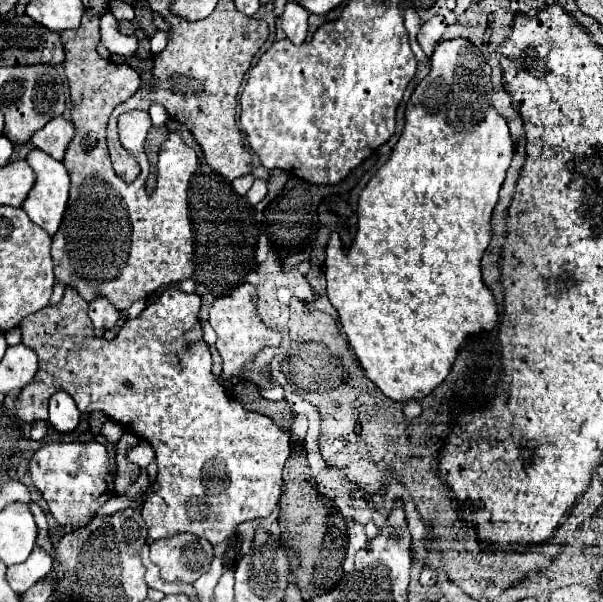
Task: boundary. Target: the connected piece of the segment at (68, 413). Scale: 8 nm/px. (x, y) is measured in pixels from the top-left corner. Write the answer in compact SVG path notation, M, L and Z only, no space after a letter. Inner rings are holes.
M56 391L52 397L50 397L50 407L48 407L50 415L48 415L48 421L50 425L60 431L60 433L68 433L72 431L78 421L80 421L80 411L72 399L70 393L66 391Z

